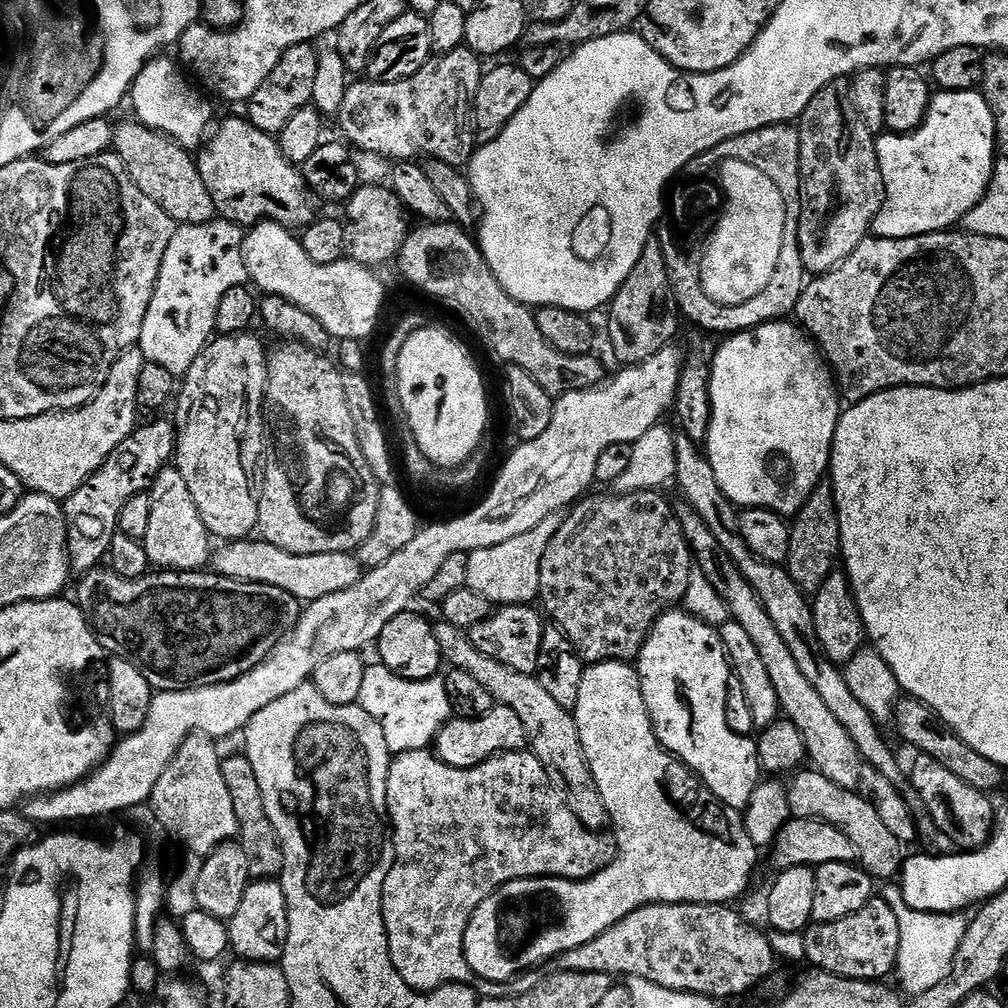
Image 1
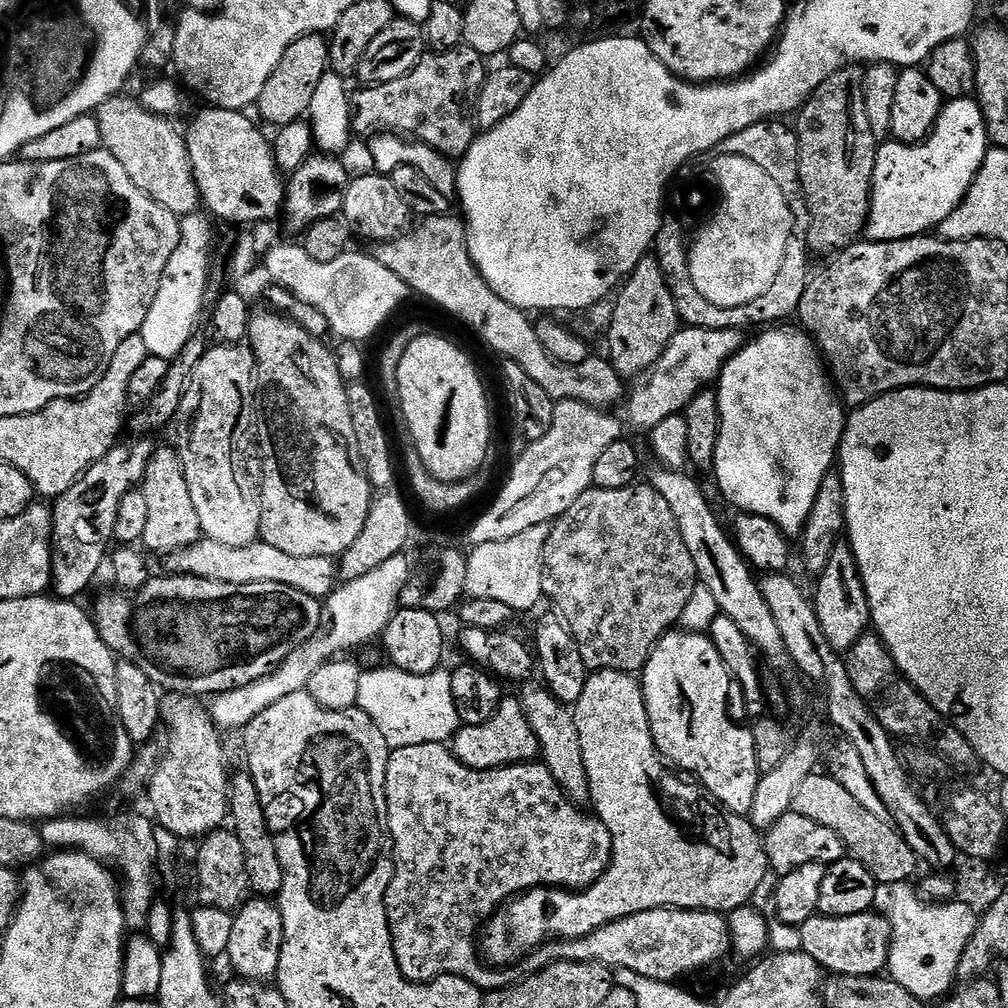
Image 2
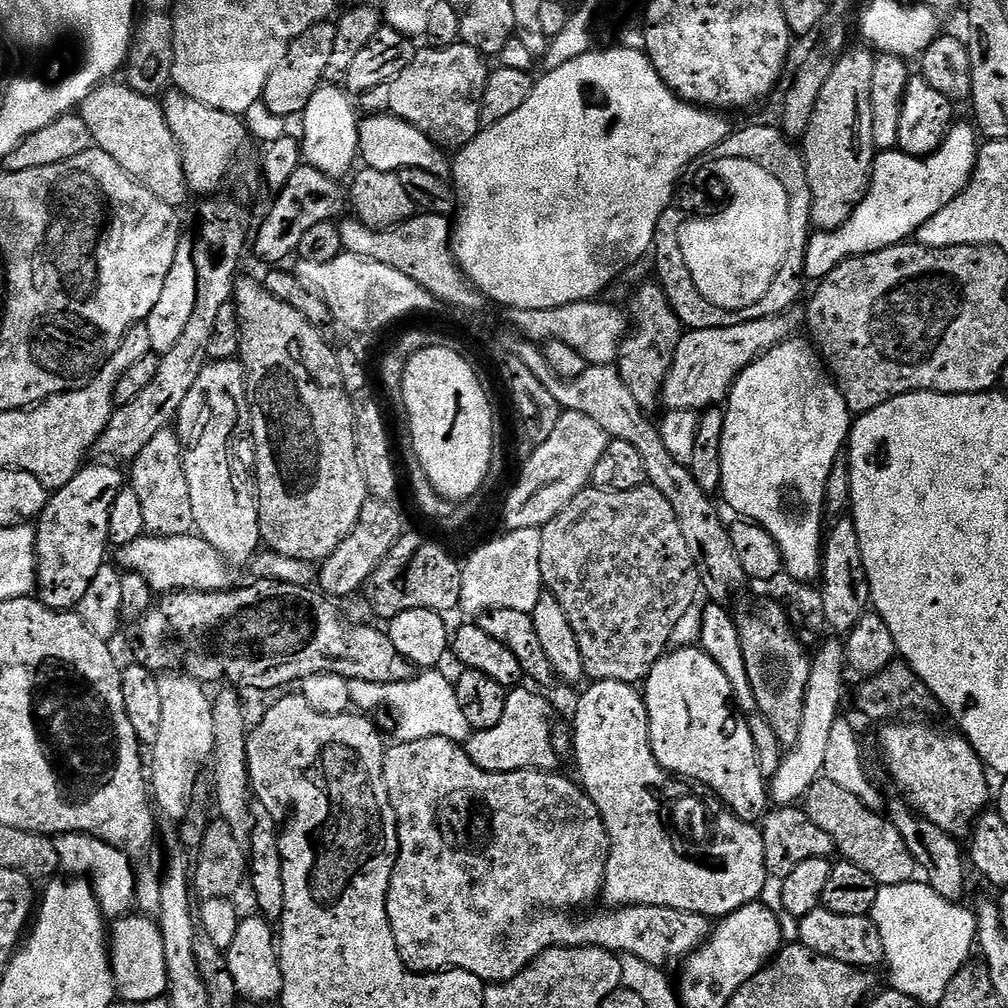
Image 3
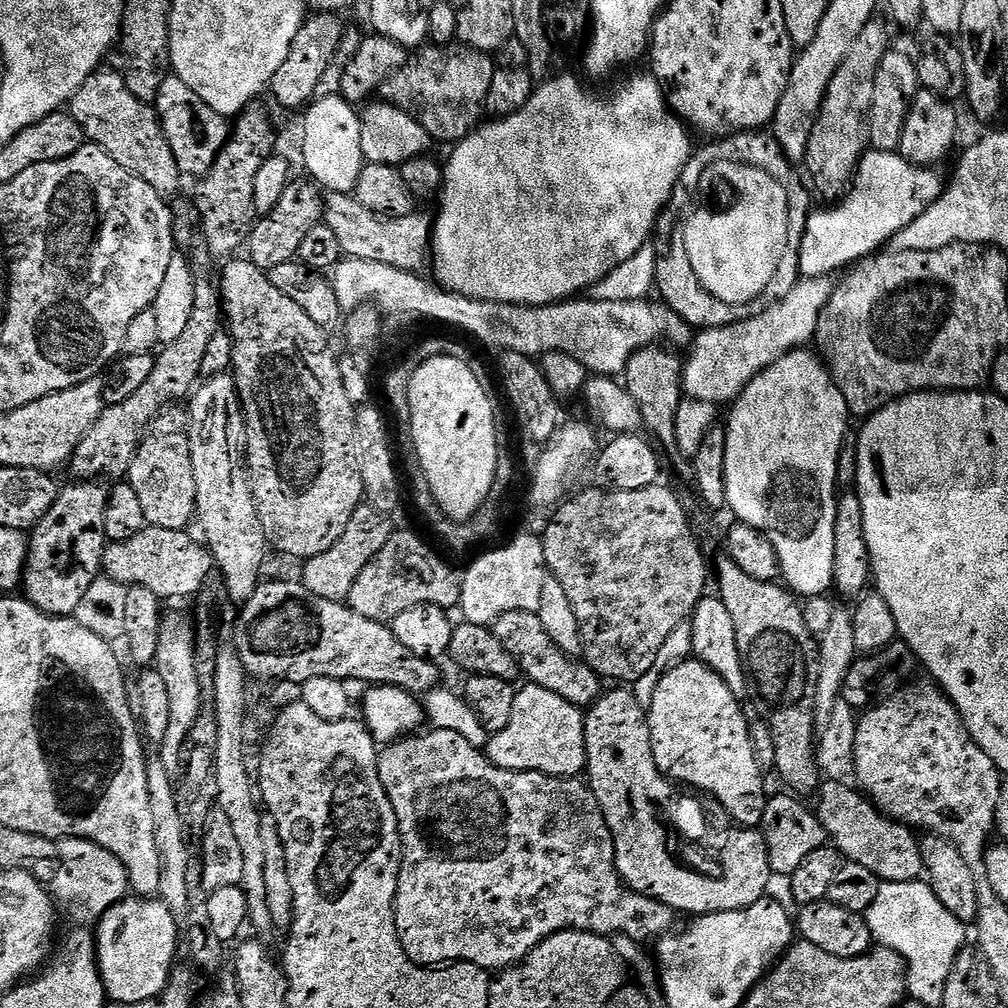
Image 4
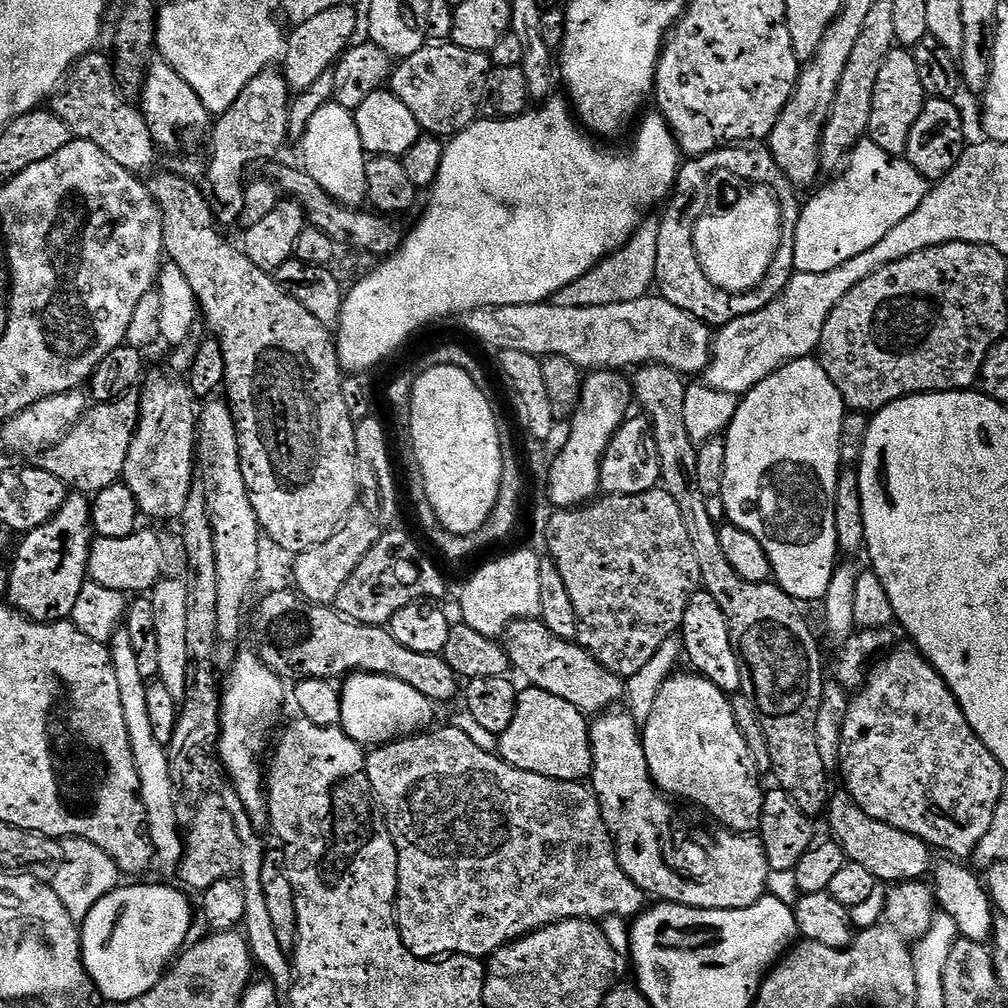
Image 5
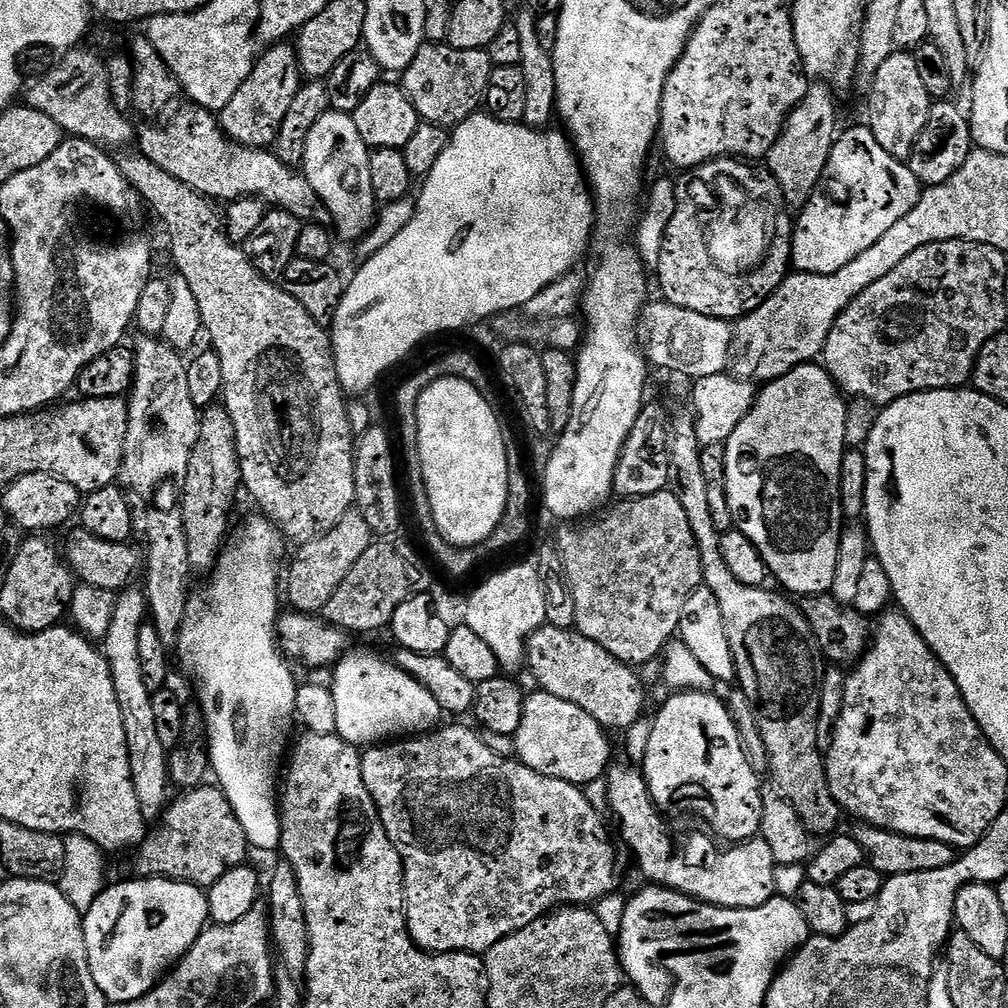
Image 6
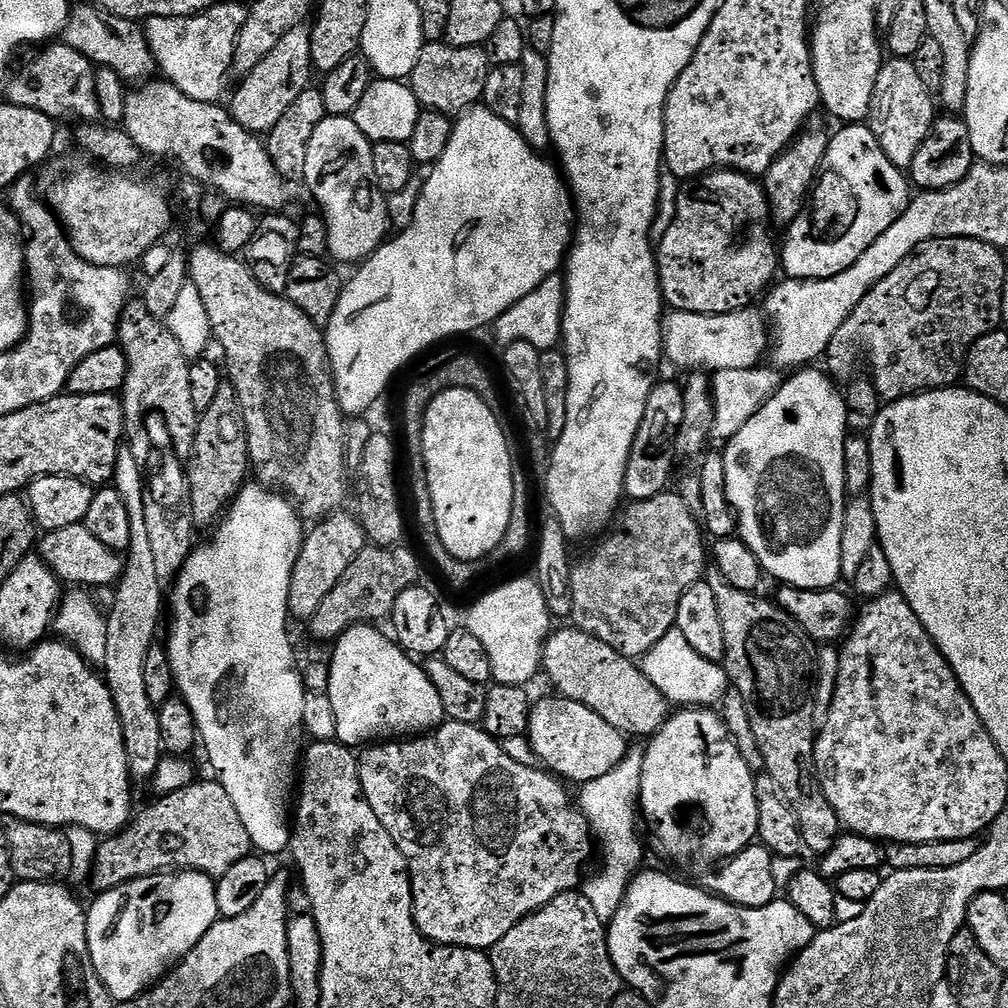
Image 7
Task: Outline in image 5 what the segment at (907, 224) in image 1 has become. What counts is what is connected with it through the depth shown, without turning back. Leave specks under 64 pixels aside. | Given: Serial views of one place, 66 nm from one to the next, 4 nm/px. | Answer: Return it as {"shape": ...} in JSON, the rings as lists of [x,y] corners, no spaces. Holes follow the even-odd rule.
{"shape":[[[867,138],[852,147],[843,172],[844,176],[832,178],[837,180],[830,181],[825,188],[817,187],[816,196],[801,207],[792,259],[796,272],[826,274],[826,270],[850,262],[850,258],[866,254],[866,250],[878,246],[902,218],[910,218],[910,214],[922,206],[922,198],[926,198],[930,187],[929,181],[918,174],[908,160],[886,154],[882,146]]]}

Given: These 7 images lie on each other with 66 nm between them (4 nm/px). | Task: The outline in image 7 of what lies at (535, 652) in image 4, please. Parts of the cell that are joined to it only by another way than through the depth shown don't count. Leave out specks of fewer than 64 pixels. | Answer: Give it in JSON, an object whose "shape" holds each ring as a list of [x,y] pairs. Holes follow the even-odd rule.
{"shape":[[[575,626],[568,628],[557,627],[544,641],[544,658],[542,661],[543,675],[548,675],[548,680],[553,684],[555,691],[565,700],[582,702],[598,718],[606,718],[610,726],[614,726],[619,732],[623,732],[625,737],[644,736],[651,738],[668,721],[670,715],[670,705],[668,699],[646,678],[643,667],[635,659],[618,654],[614,646],[606,646],[598,638],[586,634],[582,629]]]}

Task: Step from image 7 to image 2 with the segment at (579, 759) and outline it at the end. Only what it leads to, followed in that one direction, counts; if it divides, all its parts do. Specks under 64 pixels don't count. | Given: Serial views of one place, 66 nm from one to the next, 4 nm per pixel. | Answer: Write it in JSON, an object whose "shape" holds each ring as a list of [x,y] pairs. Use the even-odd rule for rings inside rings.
{"shape":[[[501,699],[498,710],[490,722],[478,726],[463,725],[452,737],[450,747],[453,754],[466,766],[481,772],[491,768],[504,768],[508,764],[527,764],[540,756],[540,743],[522,710],[519,699]]]}

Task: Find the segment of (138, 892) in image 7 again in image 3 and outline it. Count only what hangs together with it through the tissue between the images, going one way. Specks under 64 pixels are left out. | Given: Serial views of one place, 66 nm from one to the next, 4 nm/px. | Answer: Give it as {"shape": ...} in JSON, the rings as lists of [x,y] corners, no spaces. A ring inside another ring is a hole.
{"shape":[[[129,914],[113,924],[116,925],[110,928],[110,959],[119,999],[124,999],[128,1006],[161,999],[168,990],[168,971],[159,923],[143,914]]]}

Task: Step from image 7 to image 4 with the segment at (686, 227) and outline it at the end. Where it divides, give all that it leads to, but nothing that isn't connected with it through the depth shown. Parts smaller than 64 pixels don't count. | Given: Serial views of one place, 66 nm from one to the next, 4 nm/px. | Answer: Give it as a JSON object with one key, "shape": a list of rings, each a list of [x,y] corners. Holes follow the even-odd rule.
{"shape":[[[753,130],[753,131],[751,131],[751,132],[741,132],[741,133],[739,133],[739,135],[737,135],[735,138],[724,138],[724,139],[721,139],[721,140],[719,141],[719,144],[720,144],[720,148],[716,148],[716,149],[712,149],[712,148],[704,148],[704,149],[701,150],[701,152],[700,152],[700,149],[699,149],[698,156],[701,156],[701,158],[704,159],[703,163],[704,163],[705,165],[710,165],[710,164],[714,163],[716,160],[727,160],[727,159],[731,158],[731,159],[740,161],[740,162],[742,162],[742,163],[744,163],[744,164],[749,164],[749,165],[752,166],[752,167],[757,167],[758,170],[765,171],[766,174],[770,174],[771,178],[774,178],[774,181],[776,181],[776,182],[778,182],[778,183],[780,183],[780,184],[783,184],[783,185],[785,185],[785,186],[787,187],[788,200],[789,200],[789,241],[786,242],[786,252],[785,252],[786,257],[784,257],[783,268],[782,268],[783,274],[779,274],[779,275],[775,276],[775,277],[773,278],[773,280],[772,280],[772,284],[766,286],[766,288],[765,288],[764,290],[762,290],[762,292],[761,292],[760,294],[758,294],[758,296],[757,296],[756,298],[754,298],[753,301],[746,302],[744,305],[730,305],[730,303],[728,303],[728,302],[722,302],[722,301],[719,301],[718,298],[716,298],[714,295],[708,293],[707,290],[703,288],[701,282],[699,282],[699,280],[698,280],[698,275],[697,275],[697,274],[694,274],[694,269],[693,269],[692,266],[690,266],[690,260],[687,258],[687,254],[686,254],[686,243],[685,243],[684,238],[683,238],[684,224],[687,222],[687,220],[688,220],[688,218],[689,218],[689,213],[691,213],[691,212],[693,211],[693,208],[694,208],[694,205],[692,205],[691,202],[688,201],[688,199],[690,199],[691,196],[695,194],[695,192],[696,192],[696,182],[698,183],[698,180],[697,180],[697,177],[696,177],[696,176],[695,176],[695,178],[694,178],[694,177],[691,176],[691,174],[685,174],[685,175],[681,176],[681,177],[680,177],[679,185],[677,186],[676,189],[674,189],[674,191],[672,191],[672,199],[668,201],[668,207],[665,208],[663,212],[661,212],[661,214],[660,214],[660,219],[656,221],[656,226],[655,226],[655,229],[654,229],[654,243],[655,243],[655,246],[656,246],[656,286],[655,286],[655,291],[658,293],[658,296],[659,296],[659,292],[660,292],[659,299],[660,299],[661,301],[663,301],[663,303],[667,304],[667,306],[668,306],[668,308],[669,308],[670,310],[674,310],[674,314],[678,314],[678,318],[682,318],[685,322],[687,322],[688,324],[691,324],[692,327],[693,327],[693,329],[696,329],[696,330],[703,330],[703,329],[705,329],[705,328],[721,328],[722,326],[730,326],[730,325],[733,324],[734,322],[742,322],[742,321],[745,320],[746,318],[750,318],[750,317],[753,316],[754,314],[758,314],[758,313],[761,312],[762,310],[766,310],[766,309],[769,308],[774,302],[778,302],[778,301],[781,300],[782,298],[786,298],[786,294],[790,294],[790,290],[792,289],[792,287],[794,287],[794,285],[796,284],[797,280],[801,279],[801,275],[800,275],[800,247],[802,246],[802,238],[804,237],[804,231],[806,230],[806,226],[808,225],[808,218],[809,218],[809,215],[810,215],[810,207],[808,208],[808,192],[809,192],[809,189],[806,187],[805,181],[802,179],[802,176],[801,176],[801,180],[802,180],[802,181],[800,181],[800,176],[799,176],[798,173],[796,173],[796,172],[792,172],[792,173],[784,172],[784,167],[789,167],[790,162],[788,161],[788,159],[786,159],[786,158],[784,157],[784,151],[782,150],[782,148],[781,148],[780,146],[778,146],[778,142],[776,141],[775,136],[769,134],[767,131],[764,131],[764,130]]]}

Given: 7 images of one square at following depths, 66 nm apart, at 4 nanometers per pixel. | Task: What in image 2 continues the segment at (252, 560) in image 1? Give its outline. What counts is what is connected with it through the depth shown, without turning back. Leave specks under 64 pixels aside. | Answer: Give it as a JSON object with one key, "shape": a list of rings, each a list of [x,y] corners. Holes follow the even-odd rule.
{"shape":[[[202,538],[181,552],[170,552],[163,557],[169,573],[178,576],[197,576],[214,582],[246,586],[250,582],[278,582],[278,586],[294,586],[302,594],[326,598],[338,587],[338,564],[331,556],[326,558],[301,558],[286,554],[263,542],[242,546],[222,546],[222,542]]]}

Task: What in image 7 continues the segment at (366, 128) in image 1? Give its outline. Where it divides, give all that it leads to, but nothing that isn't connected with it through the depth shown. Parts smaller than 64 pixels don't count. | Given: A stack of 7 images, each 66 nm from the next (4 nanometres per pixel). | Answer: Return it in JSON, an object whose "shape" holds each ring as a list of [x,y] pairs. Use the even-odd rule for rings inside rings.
{"shape":[[[447,42],[425,43],[410,77],[412,93],[418,98],[421,109],[441,112],[453,118],[483,101],[486,78],[490,71],[488,53],[483,47],[454,46]]]}

